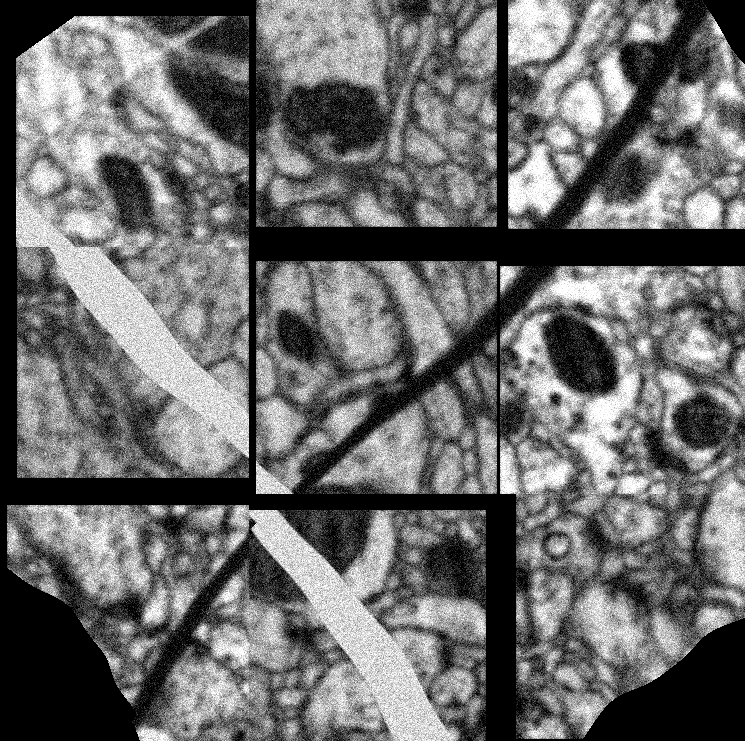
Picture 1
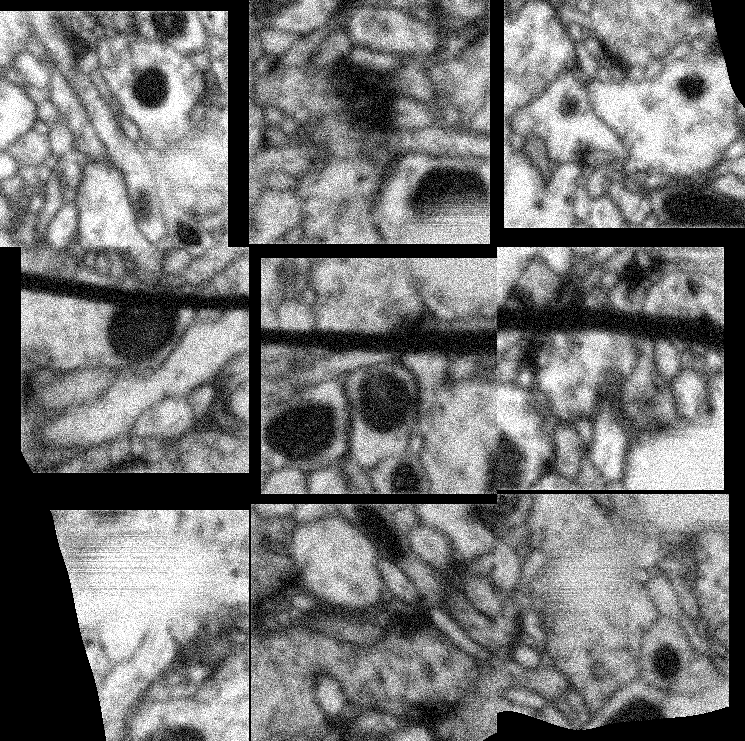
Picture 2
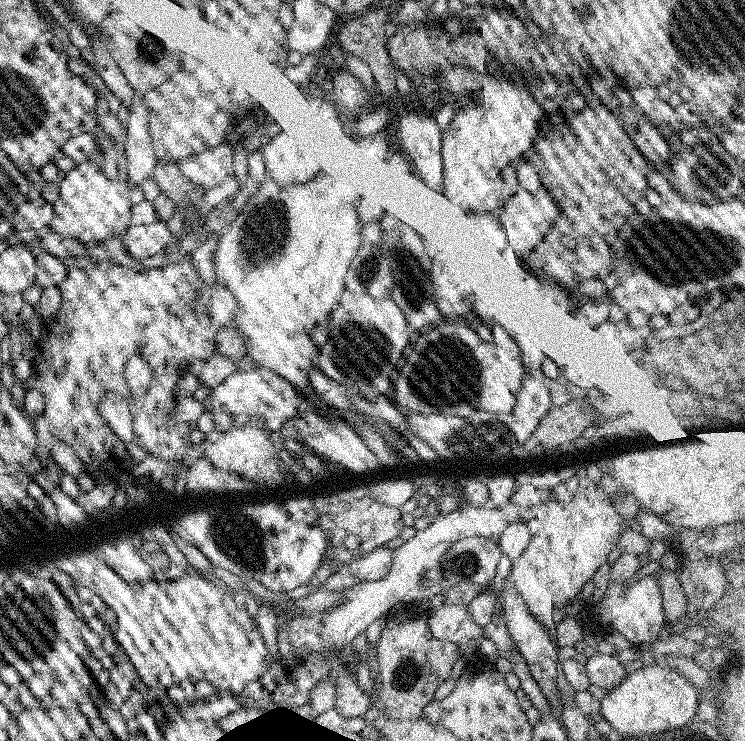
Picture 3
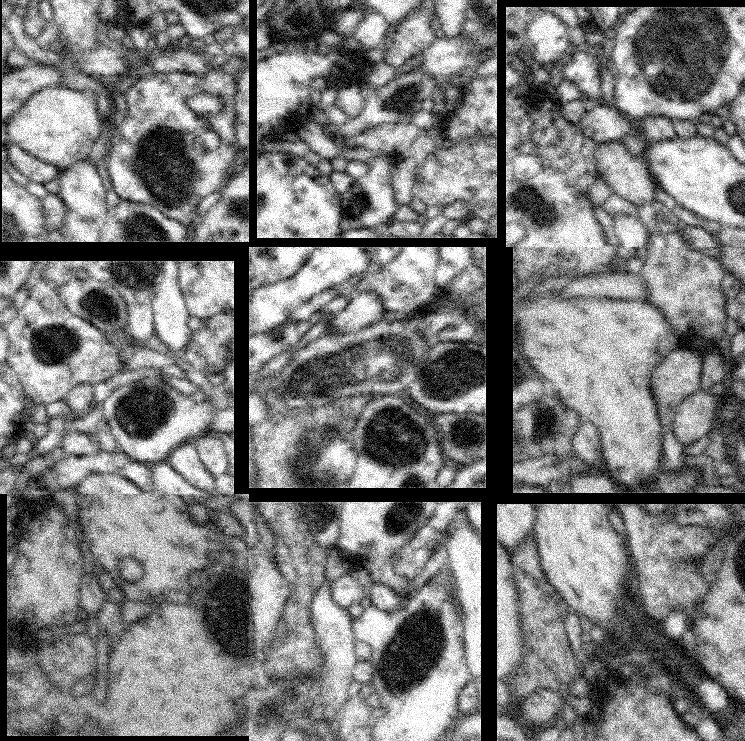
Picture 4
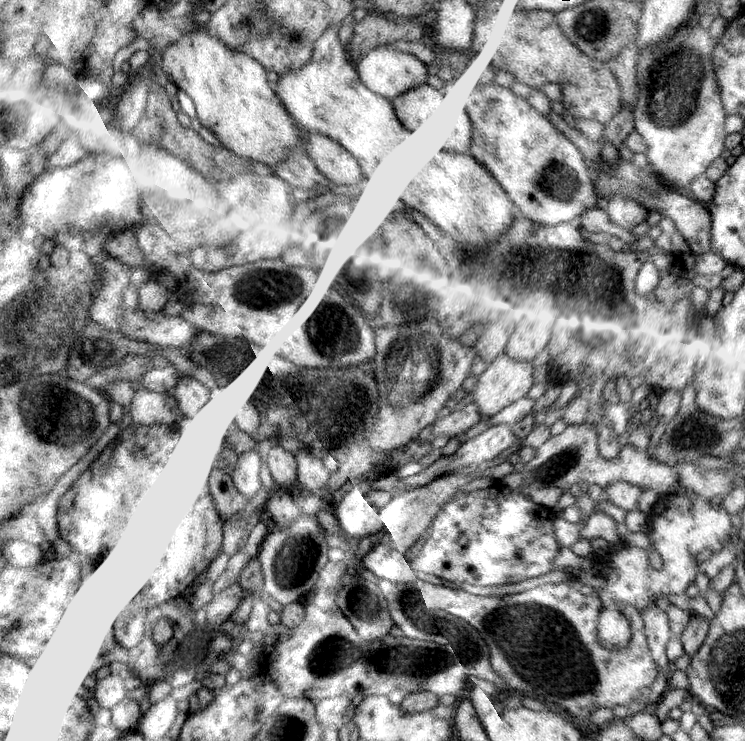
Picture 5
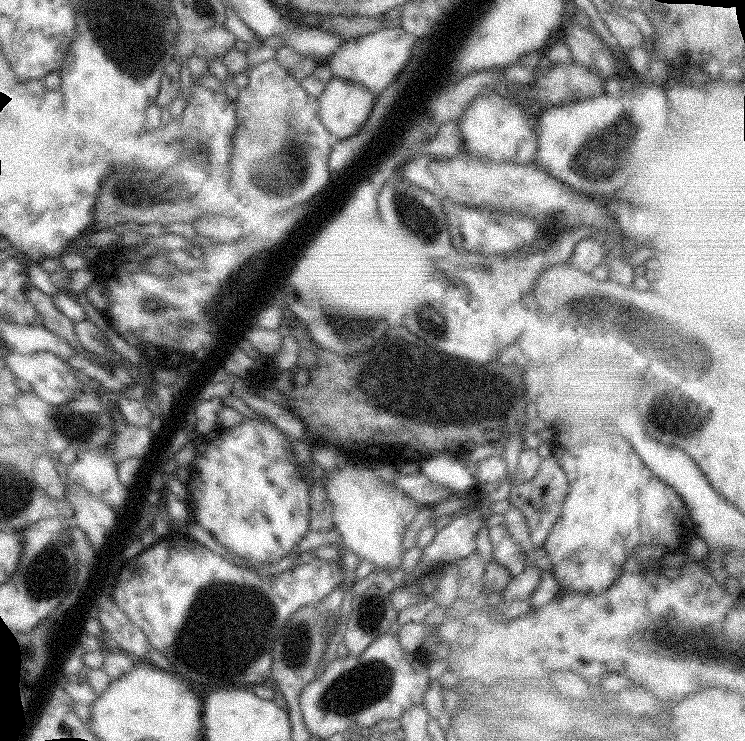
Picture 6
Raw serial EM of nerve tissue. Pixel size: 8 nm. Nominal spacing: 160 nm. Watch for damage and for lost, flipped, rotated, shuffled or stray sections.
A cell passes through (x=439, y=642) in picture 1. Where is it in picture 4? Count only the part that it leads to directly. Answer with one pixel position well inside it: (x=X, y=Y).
(x=708, y=179)

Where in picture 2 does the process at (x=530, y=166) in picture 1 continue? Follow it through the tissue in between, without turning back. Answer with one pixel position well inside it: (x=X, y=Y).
(x=271, y=215)

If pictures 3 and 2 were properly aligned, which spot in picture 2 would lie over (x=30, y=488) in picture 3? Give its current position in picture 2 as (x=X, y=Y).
(x=652, y=273)

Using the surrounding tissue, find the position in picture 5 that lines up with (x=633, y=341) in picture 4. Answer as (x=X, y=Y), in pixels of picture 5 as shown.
(x=502, y=202)

